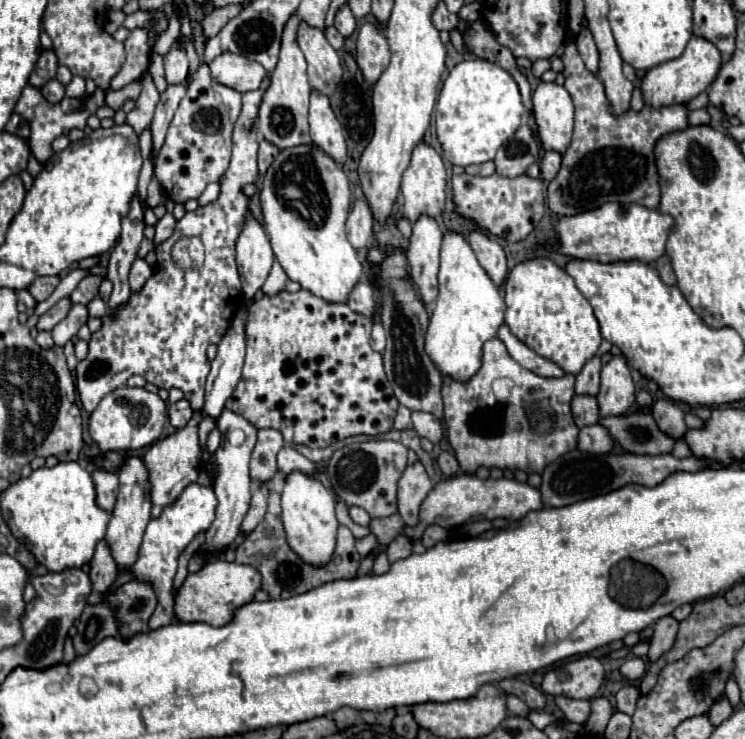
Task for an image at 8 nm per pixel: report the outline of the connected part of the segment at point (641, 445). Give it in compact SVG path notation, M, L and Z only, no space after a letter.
M626 414L618 418L602 418L602 426L608 428L612 438L632 454L668 454L674 440L658 430L650 414Z

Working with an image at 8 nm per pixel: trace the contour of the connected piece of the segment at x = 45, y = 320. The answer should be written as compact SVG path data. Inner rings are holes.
M62 298L54 308L50 308L46 314L40 316L40 320L36 324L38 330L52 330L58 322L62 322L66 318L66 314L70 312L70 308L72 308L70 298Z

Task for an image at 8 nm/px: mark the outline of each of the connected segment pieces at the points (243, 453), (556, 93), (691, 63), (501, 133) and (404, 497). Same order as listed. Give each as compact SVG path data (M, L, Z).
M224 410L218 418L218 430L222 432L222 444L216 450L214 458L218 464L218 476L214 480L214 492L218 498L218 508L216 508L216 520L212 522L210 530L206 532L204 544L198 548L198 554L204 560L214 560L226 552L226 548L236 540L240 532L240 524L248 512L250 504L250 474L248 474L248 462L250 462L250 452L256 442L256 428L250 426L240 414L234 414L232 410Z
M540 82L532 94L532 112L544 150L566 152L574 126L574 104L568 90L556 82Z
M692 36L680 58L658 64L644 74L644 78L640 80L640 86L638 86L642 92L644 104L654 106L654 108L662 108L662 106L690 102L692 98L696 98L700 92L704 92L714 82L714 78L720 70L720 64L722 64L722 56L720 56L718 48L704 38Z
M464 60L456 64L448 74L436 104L436 134L444 158L458 166L494 160L496 150L518 130L524 112L518 84L510 72L488 60Z
M420 462L404 470L398 482L398 514L402 516L406 528L414 528L418 524L420 506L432 488L434 484Z

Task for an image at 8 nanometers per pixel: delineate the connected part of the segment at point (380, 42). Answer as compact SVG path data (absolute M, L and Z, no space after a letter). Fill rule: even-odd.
M366 22L358 32L356 60L358 60L358 66L364 78L370 84L374 84L380 78L380 74L386 70L390 62L390 50L388 50L386 36L372 22Z

